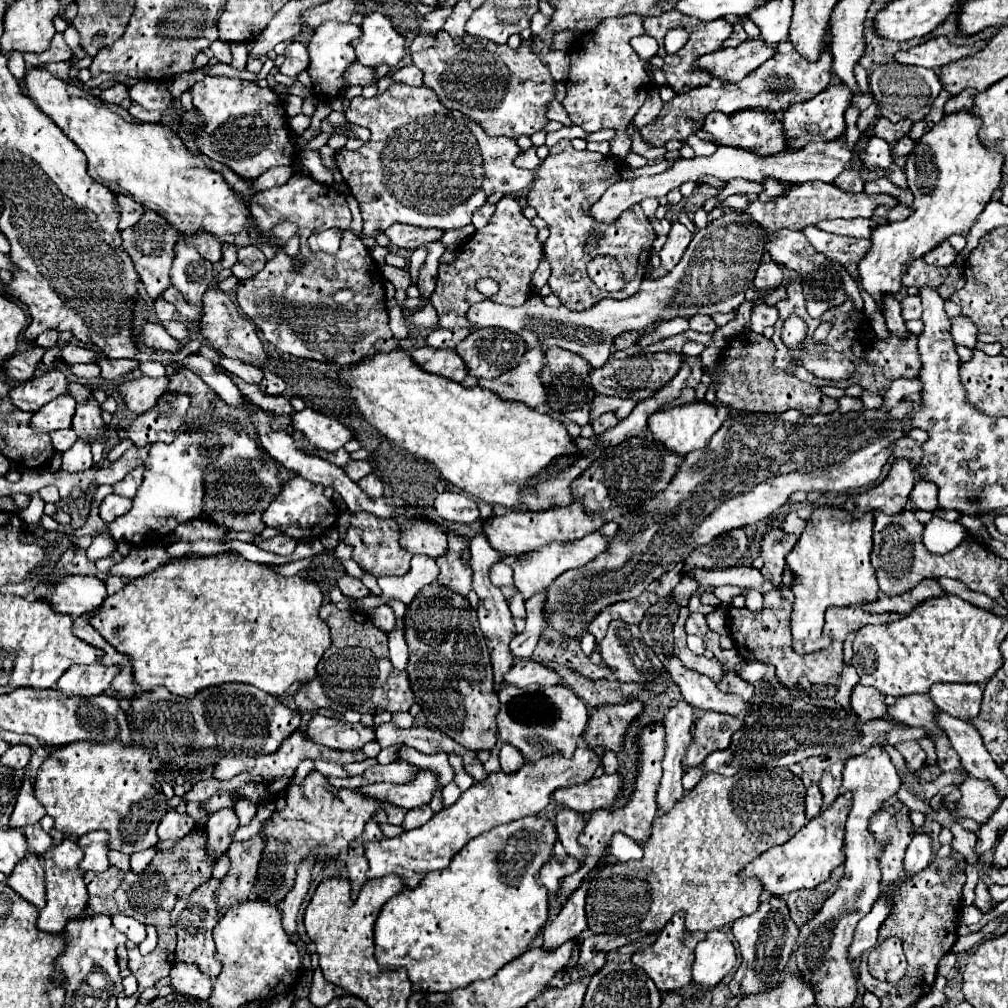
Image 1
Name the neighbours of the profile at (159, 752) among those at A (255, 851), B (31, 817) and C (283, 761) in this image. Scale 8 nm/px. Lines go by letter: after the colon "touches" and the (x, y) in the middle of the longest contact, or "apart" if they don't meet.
A: apart
B: touches (38, 798)
C: touches (281, 743)

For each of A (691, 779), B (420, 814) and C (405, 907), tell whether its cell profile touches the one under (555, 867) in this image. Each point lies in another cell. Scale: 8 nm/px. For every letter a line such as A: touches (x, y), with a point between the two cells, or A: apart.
A: apart
B: apart
C: touches (539, 877)

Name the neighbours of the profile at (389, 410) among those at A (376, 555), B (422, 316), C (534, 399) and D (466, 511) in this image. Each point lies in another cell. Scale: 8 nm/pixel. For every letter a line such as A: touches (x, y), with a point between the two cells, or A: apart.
A: apart
B: apart
C: touches (503, 397)
D: touches (467, 494)

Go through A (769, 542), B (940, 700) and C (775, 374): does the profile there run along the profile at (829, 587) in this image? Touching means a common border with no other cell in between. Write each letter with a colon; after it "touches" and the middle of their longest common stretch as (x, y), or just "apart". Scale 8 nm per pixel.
A: touches (789, 552)
B: apart
C: apart

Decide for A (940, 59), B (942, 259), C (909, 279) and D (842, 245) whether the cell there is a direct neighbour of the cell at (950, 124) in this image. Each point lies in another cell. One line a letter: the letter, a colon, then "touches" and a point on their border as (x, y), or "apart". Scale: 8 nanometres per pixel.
A: apart
B: touches (935, 247)
C: touches (906, 268)
D: touches (862, 256)

